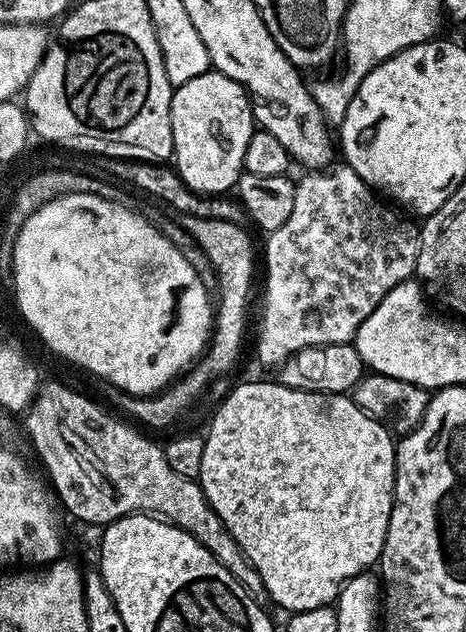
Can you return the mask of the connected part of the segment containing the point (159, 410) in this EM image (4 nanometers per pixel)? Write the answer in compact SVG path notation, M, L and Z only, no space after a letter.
M191 215L181 216L180 222L184 229L188 229L188 233L192 233L192 237L196 237L196 245L200 245L200 249L208 253L208 261L212 261L212 269L216 269L218 290L214 325L205 352L163 391L157 391L155 395L129 395L127 391L120 390L113 392L115 405L120 410L127 411L135 424L143 423L138 424L143 428L170 427L177 419L184 418L209 393L210 386L220 382L237 365L238 358L242 355L242 342L246 339L250 290L254 287L254 243L245 231L247 228L241 223Z

